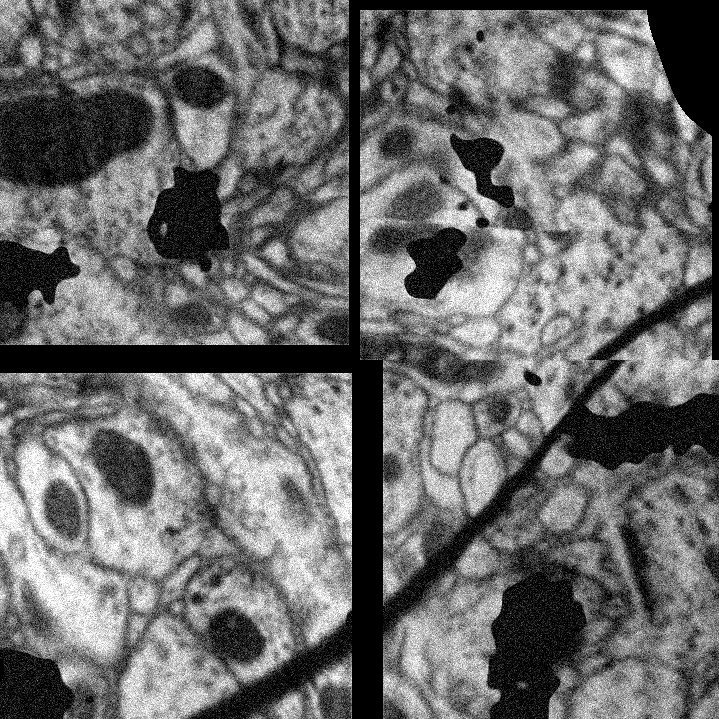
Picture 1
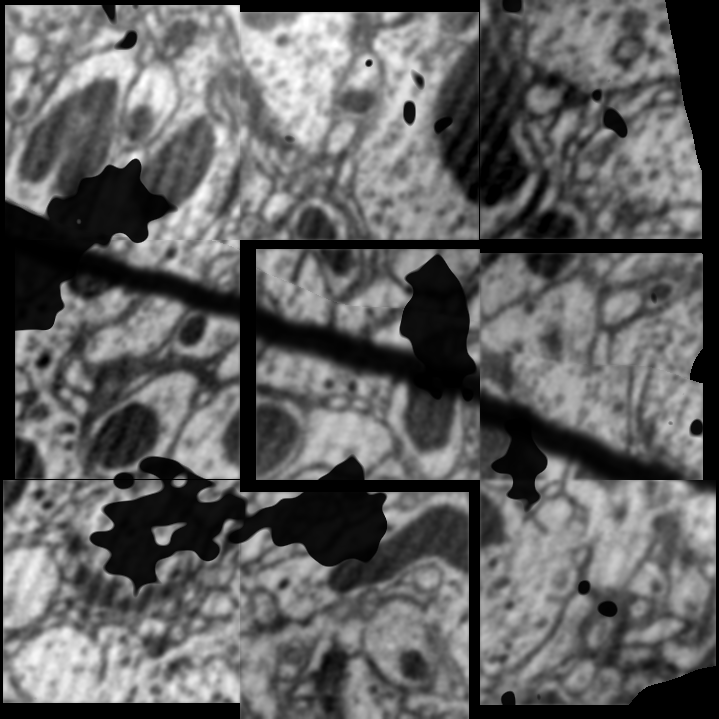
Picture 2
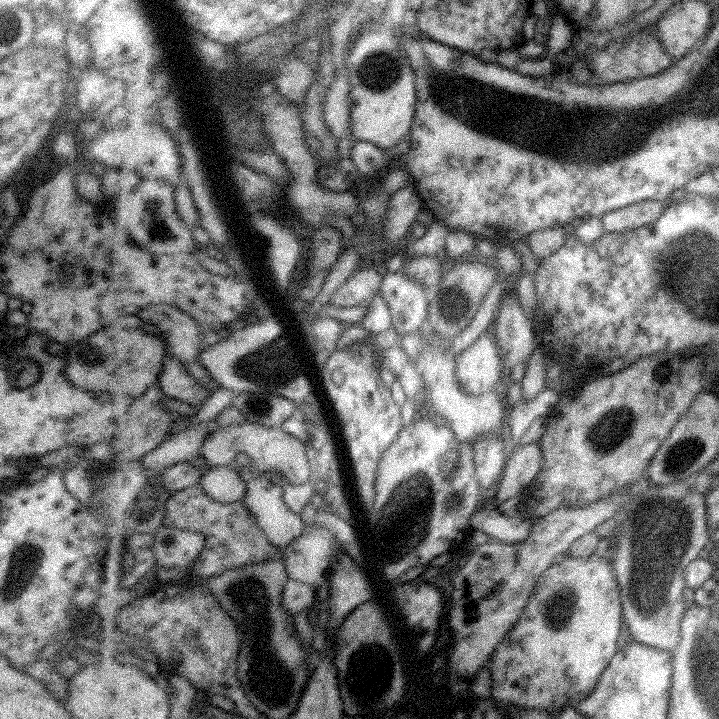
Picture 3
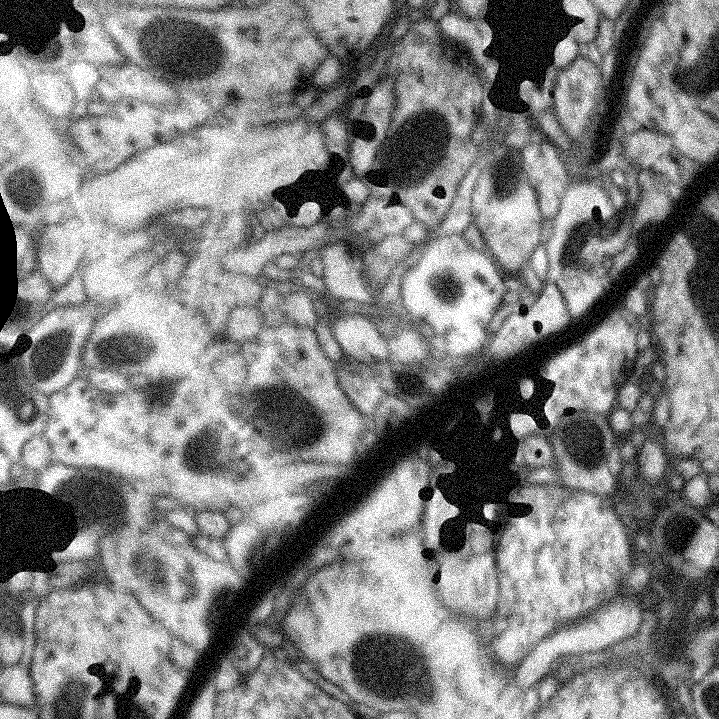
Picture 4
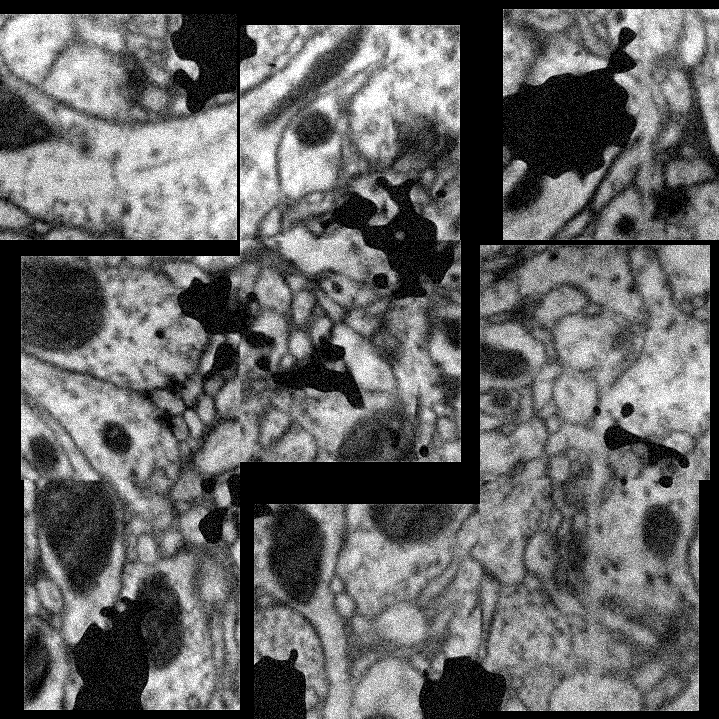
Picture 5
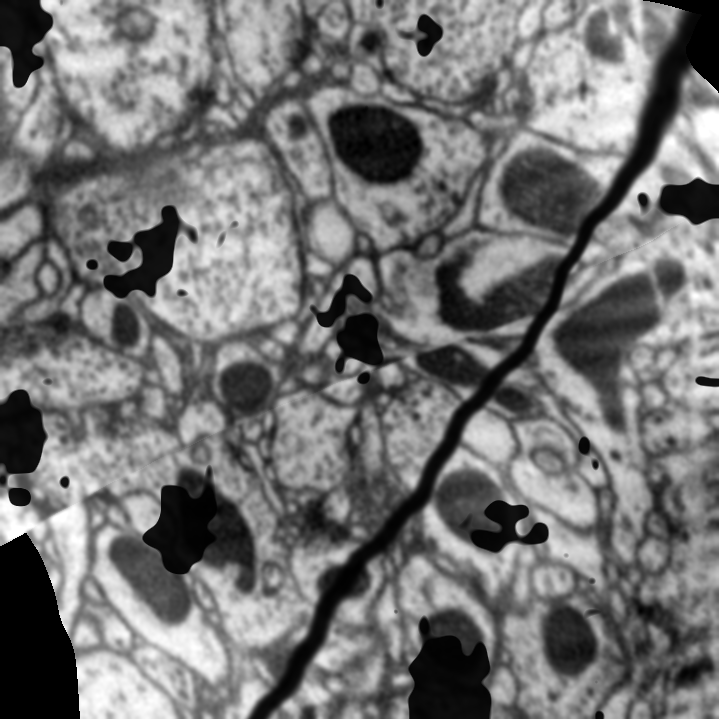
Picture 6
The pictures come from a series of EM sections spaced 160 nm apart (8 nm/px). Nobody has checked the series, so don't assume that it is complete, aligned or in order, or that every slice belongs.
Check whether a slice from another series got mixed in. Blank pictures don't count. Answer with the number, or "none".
none

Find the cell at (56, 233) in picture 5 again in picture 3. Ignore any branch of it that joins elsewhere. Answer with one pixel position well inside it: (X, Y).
(640, 215)

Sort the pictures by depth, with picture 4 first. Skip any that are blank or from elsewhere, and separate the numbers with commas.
4, 6, 2, 1, 3, 5

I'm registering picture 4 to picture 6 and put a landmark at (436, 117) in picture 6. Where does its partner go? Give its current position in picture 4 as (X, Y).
(313, 666)

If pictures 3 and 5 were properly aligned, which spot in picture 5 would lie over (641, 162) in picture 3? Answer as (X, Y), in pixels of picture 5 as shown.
(63, 193)

